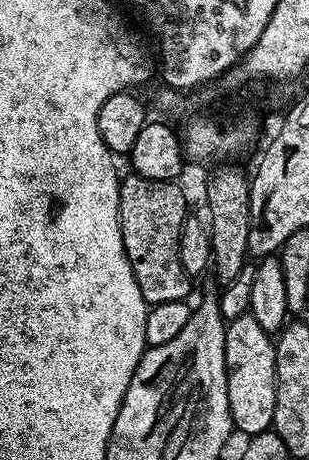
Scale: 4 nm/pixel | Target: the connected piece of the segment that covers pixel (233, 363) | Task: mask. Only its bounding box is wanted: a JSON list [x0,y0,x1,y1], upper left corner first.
[226,313,276,436]

